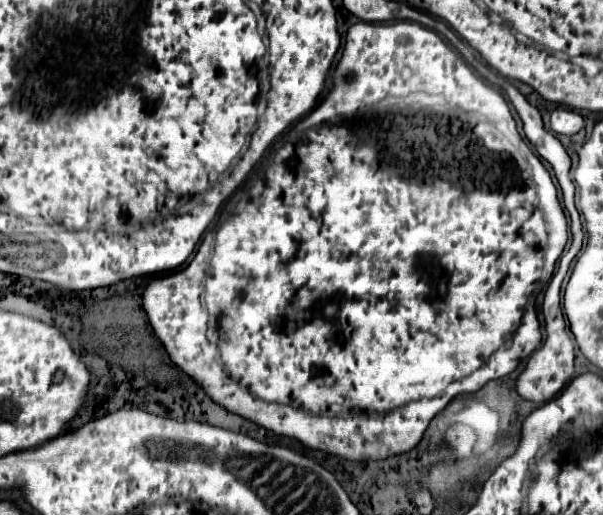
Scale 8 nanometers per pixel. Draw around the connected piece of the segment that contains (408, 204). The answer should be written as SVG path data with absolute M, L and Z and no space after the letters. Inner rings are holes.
M397 21L397 23L355 23L355 25L351 25L349 27L349 31L347 31L347 41L345 41L345 49L343 49L343 55L341 55L341 59L339 59L339 63L337 63L337 67L335 67L335 71L333 71L333 85L331 85L331 91L329 91L329 95L309 113L309 115L305 115L299 123L297 123L297 129L295 129L295 125L287 131L287 135L281 139L283 143L277 147L277 149L273 149L267 157L263 157L261 159L261 163L249 173L249 177L245 179L245 183L233 193L233 197L229 199L229 203L225 205L225 211L227 211L227 217L223 219L223 223L221 223L221 227L217 229L215 232L206 232L200 245L199 251L195 253L195 257L193 257L193 261L185 267L185 269L181 269L181 271L177 271L177 273L171 273L171 275L165 275L165 277L155 277L155 279L151 279L149 283L147 283L147 287L145 287L145 291L143 291L143 309L145 309L145 313L147 313L147 319L149 319L149 323L151 323L151 327L153 327L153 333L159 337L159 341L163 343L163 347L165 347L165 351L167 351L167 355L169 355L169 359L183 371L183 373L187 373L203 391L205 391L205 395L213 401L213 403L217 403L217 405L221 405L225 411L229 411L229 413L235 413L235 415L239 415L239 417L243 417L243 419L249 419L249 421L253 421L253 423L257 423L259 427L263 427L263 429L267 429L267 431L271 431L271 433L275 433L275 435L283 435L283 437L291 437L291 439L297 439L297 441L301 441L305 447L309 447L309 449L317 449L317 451L325 451L325 453L329 453L329 455L337 455L337 457L343 457L343 459L349 459L349 461L377 461L377 459L389 459L389 457L393 457L393 455L401 455L401 453L407 453L407 451L411 451L413 447L417 447L417 443L421 441L421 437L423 437L423 433L425 433L425 429L429 427L429 421L453 399L453 397L457 397L457 395L463 395L463 393L477 393L487 381L491 381L491 379L499 379L499 377L505 377L505 375L509 375L509 373L513 373L517 367L519 367L519 363L523 361L523 359L527 359L537 347L539 347L539 343L541 343L541 331L539 331L539 321L537 321L537 313L535 313L535 299L537 299L537 293L539 291L543 291L547 285L549 285L549 280L551 277L549 275L553 275L555 265L557 264L557 259L561 257L561 253L563 253L563 249L565 249L565 243L567 243L567 239L569 239L569 231L567 231L567 221L565 221L565 215L563 215L563 209L557 197L557 189L555 185L553 185L553 181L551 181L551 175L549 175L549 171L543 167L541 161L539 161L538 156L533 153L530 145L524 138L520 135L516 121L511 115L511 111L507 101L505 101L504 96L501 94L499 88L493 83L489 83L487 79L483 79L471 65L467 65L441 37L435 31L431 31L431 29L424 27L419 23L409 23L409 21ZM349 141L361 141L361 145L365 145L365 149L369 149L369 153L373 153L373 159L367 159L365 163L361 163L361 165L365 165L365 167L361 167L361 171L363 171L363 175L361 175L361 171L359 171L359 175L349 175L349 173L353 173L353 161L361 161L361 157L365 157L365 153L357 153L357 149L353 149L353 145L349 145ZM333 161L341 161L341 163L337 163L337 171L333 173ZM507 339L511 339L509 341L509 345L507 347L501 347Z

